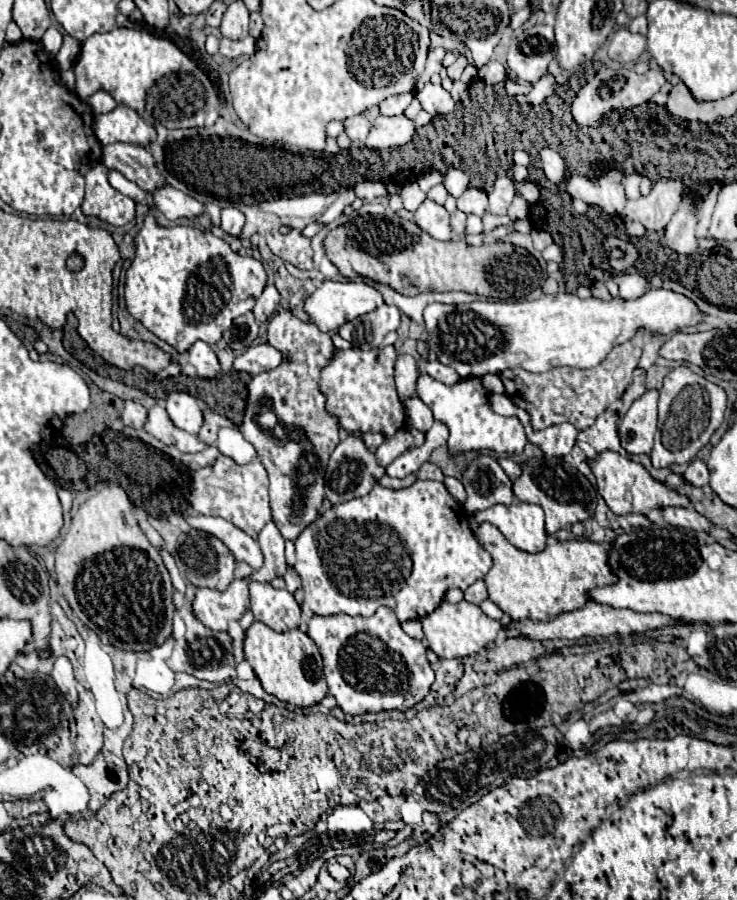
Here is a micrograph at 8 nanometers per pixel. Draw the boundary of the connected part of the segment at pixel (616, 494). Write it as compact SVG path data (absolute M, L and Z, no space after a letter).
M619 453L613 455L599 455L597 459L589 461L595 477L597 477L597 487L599 493L603 495L605 503L609 505L609 509L615 515L629 515L629 513L639 513L639 515L647 515L649 511L655 509L663 509L663 507L687 507L689 499L681 497L679 493L675 493L673 489L669 489L667 485L655 481L643 465L631 461L629 457L623 457Z

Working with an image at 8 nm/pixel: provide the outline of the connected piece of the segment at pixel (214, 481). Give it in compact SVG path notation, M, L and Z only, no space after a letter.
M219 455L213 467L205 469L187 469L191 477L191 493L189 505L201 515L215 515L227 519L229 523L243 529L247 535L257 539L259 531L271 521L269 497L267 497L267 471L259 461L251 461L247 465L237 465L233 459Z

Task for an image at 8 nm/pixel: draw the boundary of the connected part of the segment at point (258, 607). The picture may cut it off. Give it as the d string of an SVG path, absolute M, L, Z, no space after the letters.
M249 583L251 611L257 621L277 633L293 631L301 623L301 609L293 595L285 589L275 589L267 583Z

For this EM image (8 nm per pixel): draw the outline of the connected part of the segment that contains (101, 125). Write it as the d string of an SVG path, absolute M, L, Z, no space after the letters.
M119 105L107 115L95 117L95 133L101 145L135 143L147 147L155 139L155 127L145 123L133 109Z

